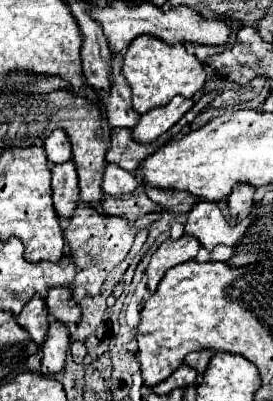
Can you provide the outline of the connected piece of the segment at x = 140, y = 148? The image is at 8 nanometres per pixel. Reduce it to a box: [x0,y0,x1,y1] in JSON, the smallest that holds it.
[106,129,154,173]

